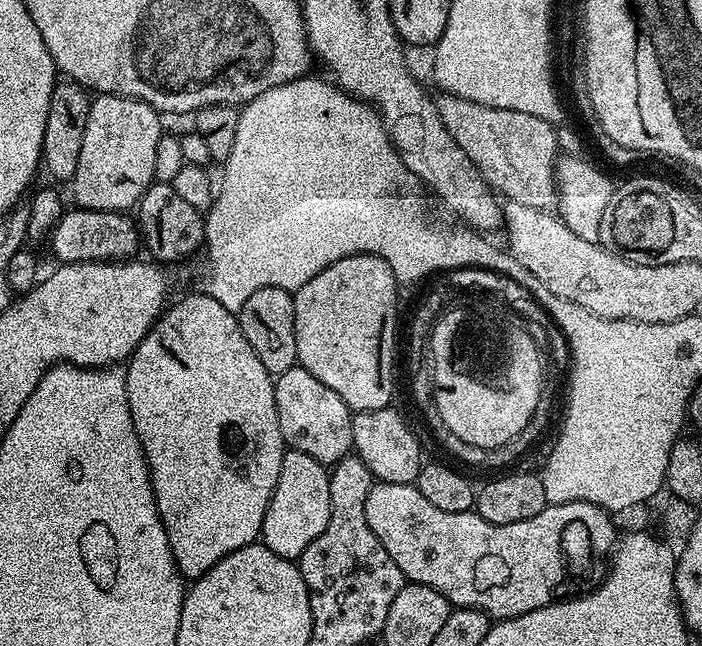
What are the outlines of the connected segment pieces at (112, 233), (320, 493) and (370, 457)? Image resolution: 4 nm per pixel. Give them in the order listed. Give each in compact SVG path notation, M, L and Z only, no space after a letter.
M73 207L65 211L52 227L50 241L57 261L66 264L85 264L91 260L122 260L137 255L138 224L131 215L122 212L99 212L89 208Z
M285 451L276 489L260 527L262 543L274 550L274 554L284 556L287 560L299 558L310 542L317 540L328 529L332 517L331 481L329 469L310 458L310 454Z
M389 406L373 412L357 412L352 417L352 447L355 455L382 484L415 485L422 467L420 444L412 428Z

